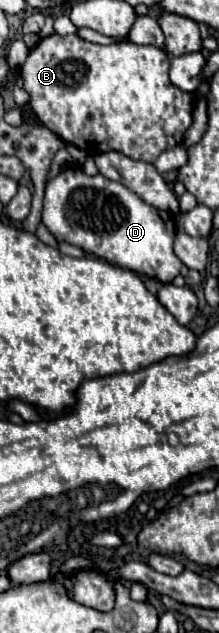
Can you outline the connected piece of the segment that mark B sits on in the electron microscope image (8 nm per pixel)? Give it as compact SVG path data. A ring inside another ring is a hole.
M53 33L29 51L25 65L21 65L21 77L25 79L25 91L31 95L29 105L35 115L65 143L71 143L89 155L119 151L131 159L155 163L163 151L169 151L183 141L199 97L197 91L185 93L169 81L169 63L171 61L161 47L135 45L131 41L93 45L75 35Z

